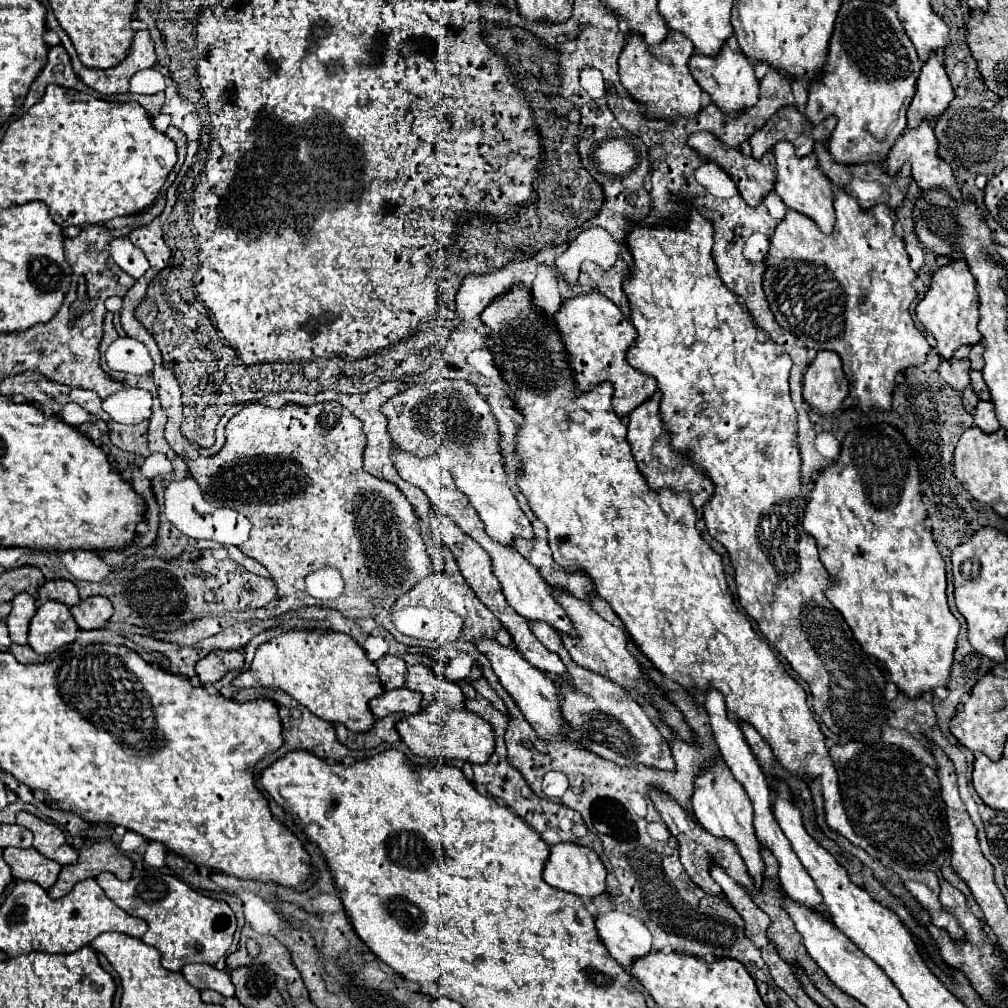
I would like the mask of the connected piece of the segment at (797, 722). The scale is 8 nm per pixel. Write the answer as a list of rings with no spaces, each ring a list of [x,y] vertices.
[[[519,283],[495,297],[483,309],[481,321],[491,329],[489,351],[501,379],[511,389],[519,415],[523,417],[515,435],[515,451],[521,461],[517,485],[527,497],[533,513],[547,525],[553,559],[565,569],[583,569],[593,579],[597,593],[611,605],[627,633],[665,677],[689,691],[705,691],[707,687],[719,689],[725,697],[727,709],[735,713],[739,721],[751,723],[759,731],[787,771],[797,775],[807,773],[813,779],[819,779],[827,825],[851,843],[863,847],[871,857],[879,857],[885,865],[891,865],[889,857],[875,851],[875,847],[855,835],[849,825],[839,795],[837,771],[827,753],[825,735],[807,705],[807,693],[785,671],[771,645],[755,633],[747,615],[735,607],[723,559],[701,537],[689,493],[677,495],[671,489],[653,491],[645,483],[627,443],[627,423],[613,411],[613,383],[599,383],[591,391],[573,393],[573,369],[569,367],[569,353],[565,351],[557,323],[553,317],[549,319],[543,311],[537,311],[531,291]]]

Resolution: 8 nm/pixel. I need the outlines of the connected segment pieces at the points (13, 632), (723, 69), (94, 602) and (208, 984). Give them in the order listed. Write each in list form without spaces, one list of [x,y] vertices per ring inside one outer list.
[[[17,593],[15,599],[11,601],[13,609],[9,613],[9,617],[5,619],[7,627],[9,627],[9,635],[13,643],[27,643],[27,629],[29,629],[29,621],[33,619],[37,607],[35,607],[35,599],[29,593]]]
[[[727,43],[721,47],[721,51],[713,57],[709,55],[701,55],[701,53],[693,53],[689,59],[689,69],[695,77],[695,81],[699,83],[699,87],[703,91],[707,91],[711,95],[711,101],[723,109],[727,115],[737,115],[749,107],[753,107],[757,103],[759,97],[759,81],[755,77],[753,71],[753,63],[747,59],[747,55],[743,51],[733,51]]]
[[[95,595],[83,599],[79,605],[73,605],[71,615],[79,629],[101,629],[113,615],[113,605],[109,603],[109,599]]]
[[[185,965],[181,973],[199,991],[213,989],[225,997],[235,995],[235,987],[229,979],[229,973],[223,973],[213,965]]]

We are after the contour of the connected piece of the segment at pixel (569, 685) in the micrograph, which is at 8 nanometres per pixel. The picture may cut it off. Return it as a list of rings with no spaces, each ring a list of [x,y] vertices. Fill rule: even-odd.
[[[529,623],[529,627],[533,635],[545,647],[549,647],[549,651],[555,651],[567,667],[569,679],[557,681],[557,687],[565,691],[565,707],[561,711],[565,711],[565,719],[569,719],[569,727],[573,727],[579,745],[621,767],[643,763],[657,769],[673,771],[675,763],[671,757],[671,749],[657,725],[649,721],[645,709],[627,691],[621,691],[617,683],[609,683],[609,679],[605,679],[603,675],[597,675],[595,671],[585,671],[585,667],[573,663],[571,655],[563,647],[561,635],[553,631],[549,623]]]

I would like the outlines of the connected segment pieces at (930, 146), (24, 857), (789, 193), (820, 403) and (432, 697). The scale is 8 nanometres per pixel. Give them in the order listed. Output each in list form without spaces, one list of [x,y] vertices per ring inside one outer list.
[[[921,123],[921,127],[909,129],[905,127],[905,131],[901,133],[901,137],[893,143],[889,155],[887,155],[887,173],[895,175],[903,163],[911,163],[911,173],[913,179],[917,181],[919,189],[931,189],[931,187],[943,187],[947,189],[955,199],[961,199],[961,187],[957,185],[953,171],[949,167],[949,163],[945,163],[939,155],[937,155],[937,139],[933,135],[933,127],[931,123]]]
[[[7,847],[3,851],[3,859],[11,867],[15,879],[37,881],[43,889],[49,889],[57,881],[57,875],[61,871],[61,865],[57,861],[43,857],[33,847],[29,847],[29,849]]]
[[[781,141],[773,147],[773,155],[777,159],[777,183],[775,191],[783,199],[783,203],[807,217],[811,217],[823,233],[831,233],[835,225],[835,209],[833,209],[833,183],[821,171],[815,153],[807,157],[797,157],[795,147],[789,141]]]
[[[819,351],[811,361],[803,381],[803,399],[819,409],[819,413],[835,413],[849,395],[849,385],[841,367],[841,359],[833,351]]]
[[[425,665],[407,667],[405,687],[419,691],[423,695],[423,707],[427,707],[431,701],[445,701],[451,707],[461,707],[463,699],[465,699],[461,693],[461,687],[457,683],[437,677]]]

